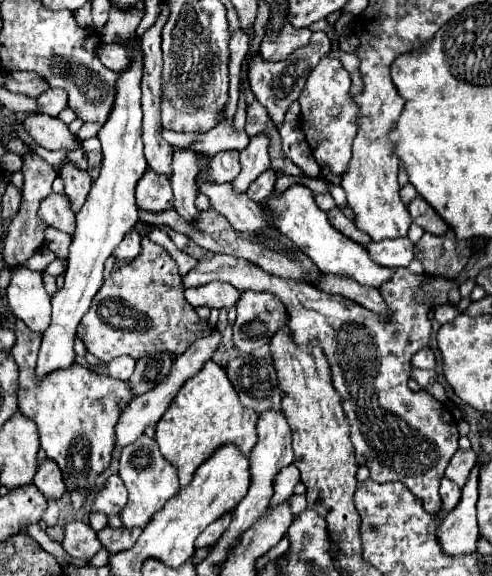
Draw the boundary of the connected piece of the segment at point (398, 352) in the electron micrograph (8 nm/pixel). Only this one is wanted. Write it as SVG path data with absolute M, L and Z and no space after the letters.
M213 255L211 259L201 259L183 277L185 287L199 287L199 285L211 283L211 281L231 283L239 291L245 291L245 289L269 291L269 293L275 293L283 301L283 305L289 311L289 331L293 335L293 341L297 345L307 345L311 339L319 341L319 347L323 349L323 353L329 361L333 387L341 395L341 401L343 401L341 405L343 405L343 411L345 411L347 421L351 425L349 437L355 447L357 463L369 467L373 481L377 481L377 483L401 481L403 485L407 485L407 489L413 495L417 495L423 501L423 507L429 513L433 513L433 515L441 513L443 505L441 505L441 497L439 497L439 483L443 479L449 459L459 449L459 445L457 445L459 431L455 427L453 415L447 411L447 407L443 403L439 403L427 391L415 393L407 387L409 373L411 373L411 357L419 349L429 345L429 335L431 335L429 311L433 307L427 301L417 303L413 299L413 293L425 283L425 275L423 273L415 275L407 269L397 269L395 275L389 281L385 281L383 287L379 287L379 291L387 303L387 309L389 309L387 317L381 313L373 313L373 311L369 311L369 309L365 309L365 307L357 305L355 301L345 299L341 295L327 295L309 283L299 283L295 279L275 277L275 275L247 263L245 259L231 257L231 255Z

